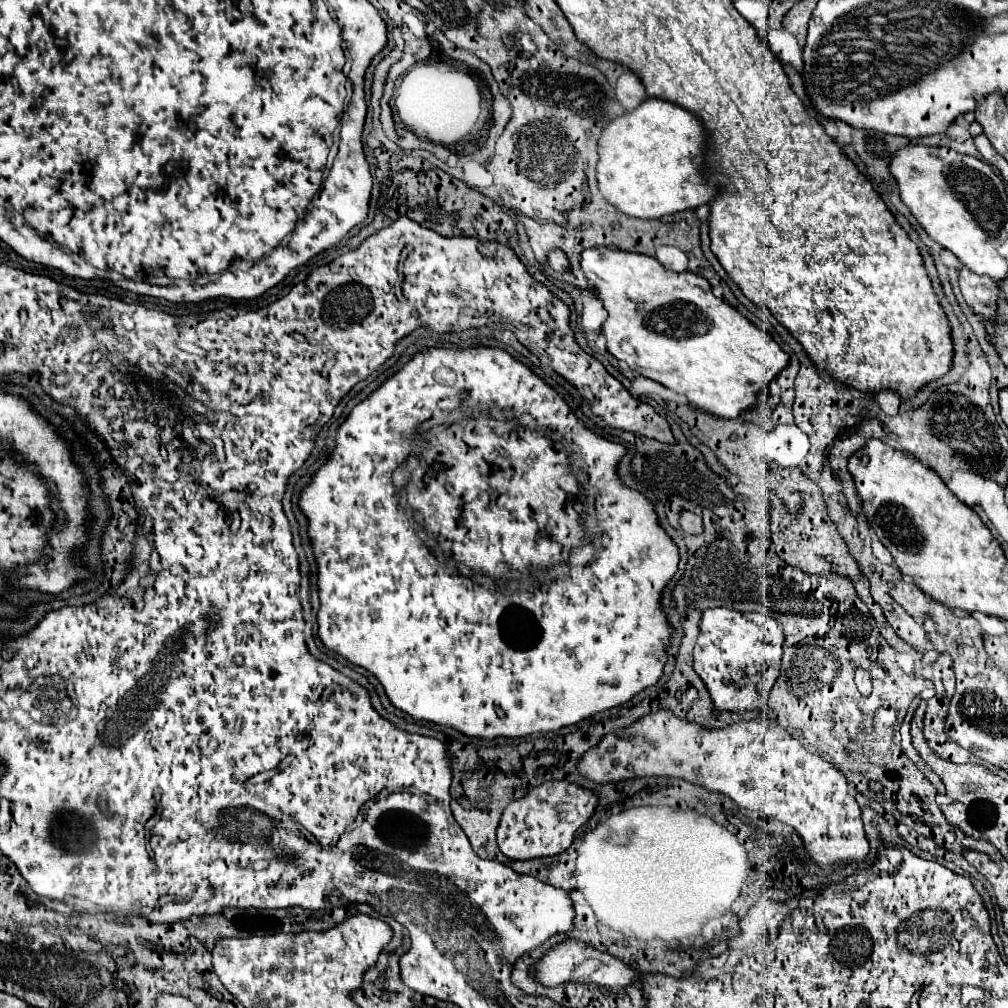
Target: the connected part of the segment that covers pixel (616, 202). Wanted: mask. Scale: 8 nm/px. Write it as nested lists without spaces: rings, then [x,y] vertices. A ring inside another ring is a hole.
[[[646,99],[634,111],[608,121],[602,127],[602,135],[598,139],[600,161],[596,167],[598,189],[604,199],[618,211],[636,219],[660,219],[664,215],[708,205],[714,199],[714,185],[706,181],[702,175],[702,165],[694,159],[702,157],[704,151],[704,129],[698,121],[700,119],[690,111],[662,99]]]

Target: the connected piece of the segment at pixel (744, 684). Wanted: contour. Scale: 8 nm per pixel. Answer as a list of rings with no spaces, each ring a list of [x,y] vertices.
[[[706,609],[694,649],[696,673],[704,681],[720,711],[748,711],[766,707],[770,689],[780,671],[782,625],[764,613],[738,613],[734,609]]]

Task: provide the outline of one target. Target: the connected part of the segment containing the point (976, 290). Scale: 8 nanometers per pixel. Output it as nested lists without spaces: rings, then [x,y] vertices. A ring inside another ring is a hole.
[[[962,267],[958,271],[958,283],[962,289],[962,295],[966,303],[984,317],[986,323],[994,321],[996,317],[996,299],[1000,295],[1000,289],[996,281],[992,281],[986,275],[976,275],[970,269]]]

